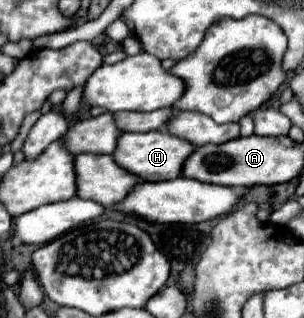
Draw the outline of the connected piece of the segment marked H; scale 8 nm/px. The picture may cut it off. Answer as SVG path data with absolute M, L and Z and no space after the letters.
M156 130L156 132L124 132L118 138L118 148L112 154L114 160L126 168L132 174L138 174L145 181L164 181L174 179L182 174L182 166L186 158L194 152L196 148L188 142L182 140L168 130Z

